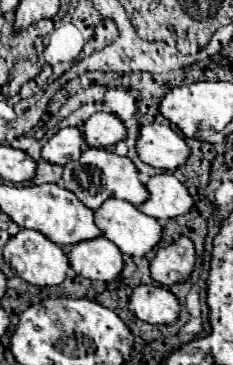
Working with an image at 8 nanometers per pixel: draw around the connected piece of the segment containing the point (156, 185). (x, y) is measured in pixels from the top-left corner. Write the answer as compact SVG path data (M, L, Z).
M161 173L151 177L147 189L151 197L139 209L159 221L187 215L195 203L187 187L171 173Z

